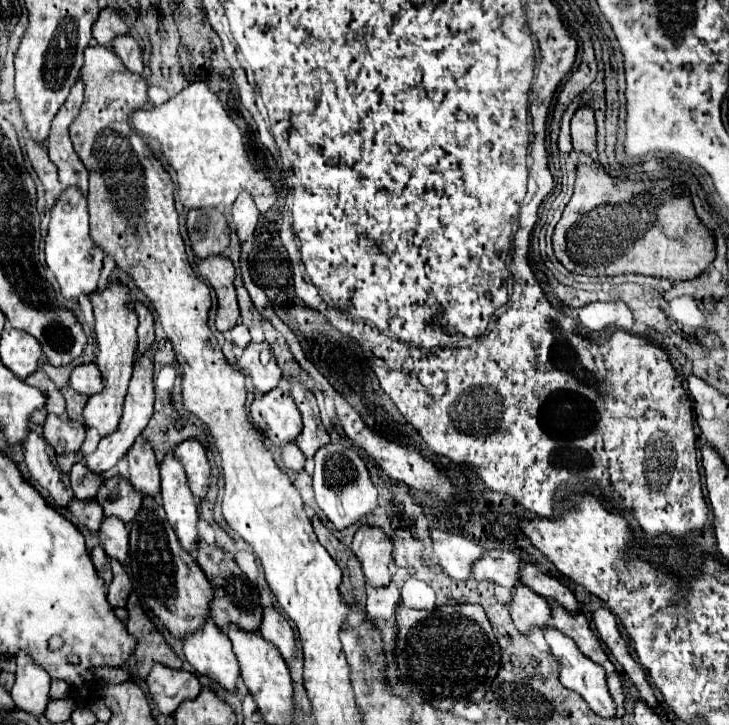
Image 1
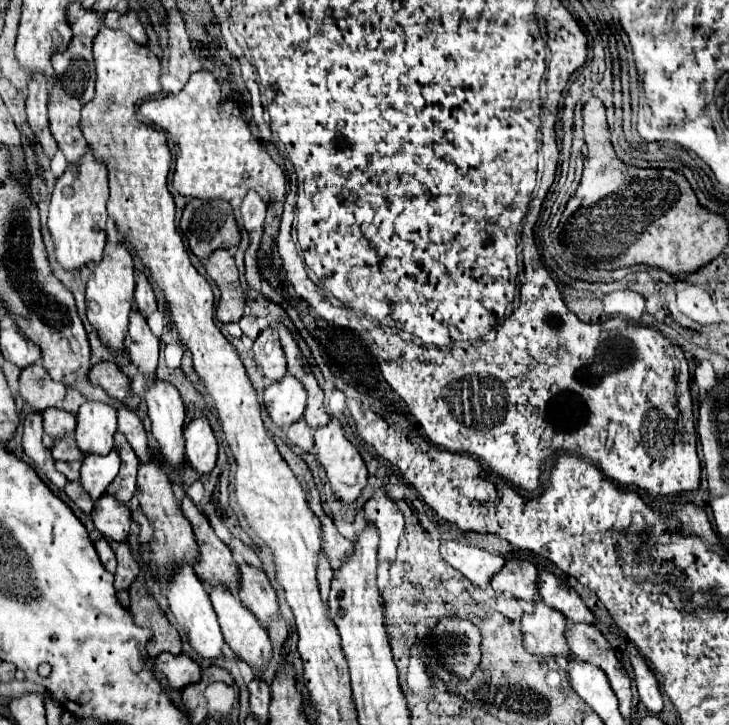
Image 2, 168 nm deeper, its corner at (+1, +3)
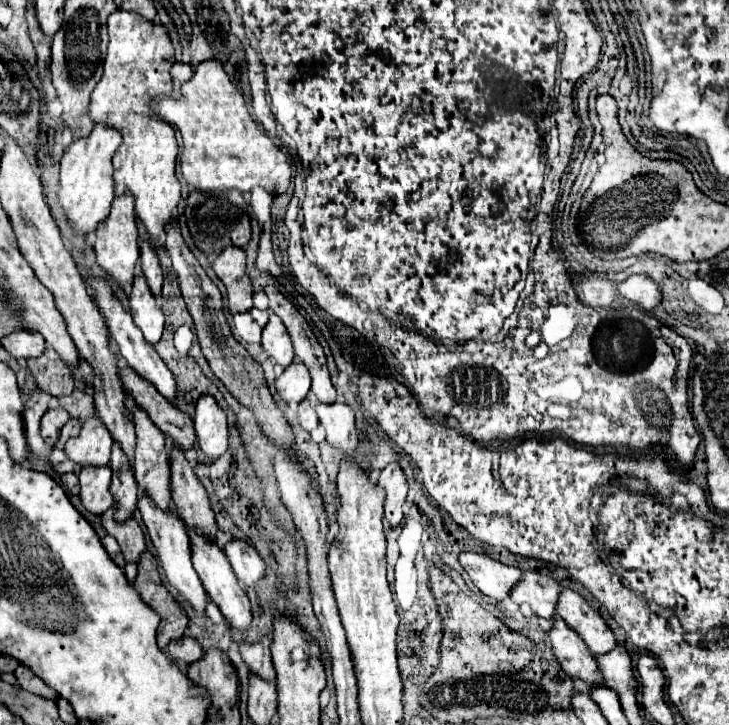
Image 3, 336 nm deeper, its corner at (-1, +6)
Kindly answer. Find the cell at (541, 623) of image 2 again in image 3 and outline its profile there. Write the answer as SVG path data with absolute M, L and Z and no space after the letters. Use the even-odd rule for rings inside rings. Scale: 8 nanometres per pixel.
M554 618L546 638L552 644L552 654L568 676L582 678L592 686L598 684L598 664L578 632L574 632L562 618Z

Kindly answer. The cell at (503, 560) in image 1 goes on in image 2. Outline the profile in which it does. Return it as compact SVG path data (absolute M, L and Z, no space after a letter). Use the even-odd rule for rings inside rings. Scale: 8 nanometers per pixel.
M508 561L502 571L498 571L490 585L494 591L500 593L508 593L516 599L522 601L536 601L538 593L536 593L536 577L538 577L538 569L528 563L528 561Z

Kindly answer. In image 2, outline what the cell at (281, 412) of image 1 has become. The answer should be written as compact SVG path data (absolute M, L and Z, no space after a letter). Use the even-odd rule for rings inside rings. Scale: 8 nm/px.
M286 375L280 383L276 381L264 391L264 403L272 421L280 427L288 427L304 413L306 389L296 377Z

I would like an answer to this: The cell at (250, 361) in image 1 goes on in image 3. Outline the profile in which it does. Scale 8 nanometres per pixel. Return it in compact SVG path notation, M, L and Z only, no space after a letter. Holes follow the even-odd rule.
M276 314L270 316L270 320L262 332L262 348L282 368L286 368L294 362L294 348L292 348L290 336L288 336L288 330Z

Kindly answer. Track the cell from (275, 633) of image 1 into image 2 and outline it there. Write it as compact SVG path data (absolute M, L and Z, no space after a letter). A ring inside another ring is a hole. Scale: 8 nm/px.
M246 563L240 565L238 597L262 623L278 615L276 591L270 585L270 579L264 569L256 569Z

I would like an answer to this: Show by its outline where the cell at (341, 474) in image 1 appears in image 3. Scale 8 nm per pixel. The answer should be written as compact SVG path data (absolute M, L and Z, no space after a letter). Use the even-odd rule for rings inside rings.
M344 402L332 406L314 406L320 426L326 430L326 442L344 456L354 458L358 450L358 432L354 426L354 412Z

